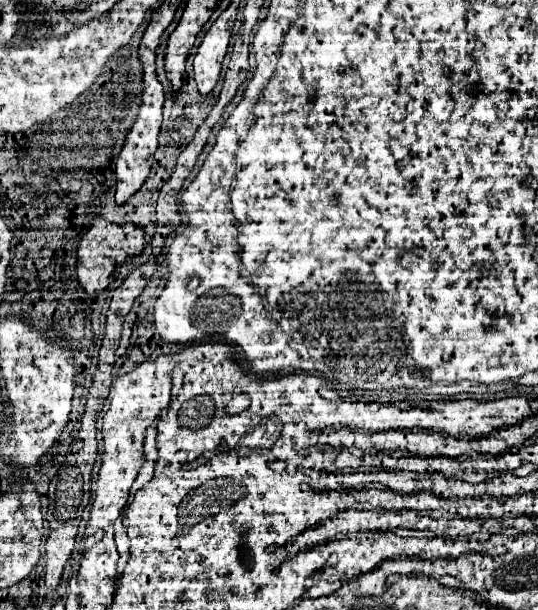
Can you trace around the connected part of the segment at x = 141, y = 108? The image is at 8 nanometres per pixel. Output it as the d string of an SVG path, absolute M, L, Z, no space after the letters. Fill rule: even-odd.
M138 51L138 59L142 63L142 95L140 95L140 105L138 105L138 115L136 121L132 125L132 129L126 133L126 141L124 147L118 155L118 161L115 162L115 177L118 181L118 189L116 189L116 203L124 203L130 195L134 195L144 179L150 173L152 161L154 161L154 151L158 147L158 133L160 133L160 125L162 125L162 105L164 105L164 91L160 81L156 79L156 67L154 67L154 59L156 59L156 51Z

